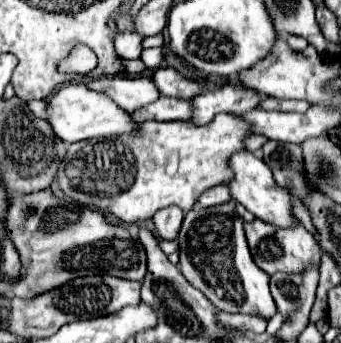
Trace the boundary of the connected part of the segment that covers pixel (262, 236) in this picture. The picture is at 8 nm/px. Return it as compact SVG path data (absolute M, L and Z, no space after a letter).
M255 219L251 223L245 223L243 227L245 227L245 235L247 235L247 243L249 243L253 261L257 263L259 269L263 269L269 275L273 275L277 271L301 275L309 267L321 265L321 247L319 247L317 239L301 223L295 223L289 229L279 229L275 225L267 225L267 223Z

